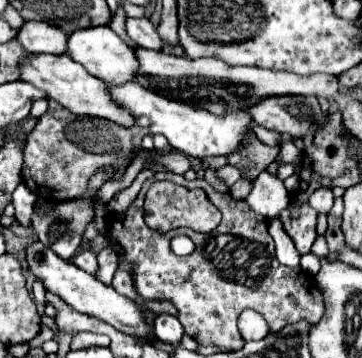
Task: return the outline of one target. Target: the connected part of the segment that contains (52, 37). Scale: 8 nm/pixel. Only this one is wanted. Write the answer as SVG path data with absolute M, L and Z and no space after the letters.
M24 22L16 40L32 54L64 54L68 34L48 22Z

